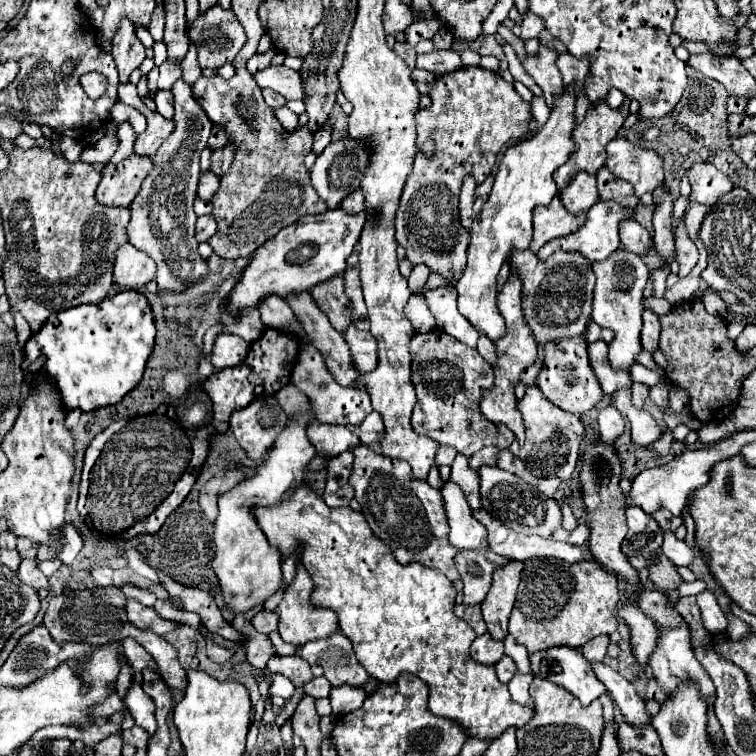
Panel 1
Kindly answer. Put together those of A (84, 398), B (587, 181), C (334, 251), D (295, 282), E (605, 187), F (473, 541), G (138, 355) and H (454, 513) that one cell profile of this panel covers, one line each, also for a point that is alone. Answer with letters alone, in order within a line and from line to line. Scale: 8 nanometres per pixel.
A G
B
C D
E
F H

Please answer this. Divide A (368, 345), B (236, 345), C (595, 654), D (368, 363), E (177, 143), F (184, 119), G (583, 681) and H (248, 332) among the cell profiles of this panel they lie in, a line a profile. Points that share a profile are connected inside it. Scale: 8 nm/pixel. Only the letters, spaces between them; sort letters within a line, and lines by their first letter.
A D
B
C
E F
G
H

